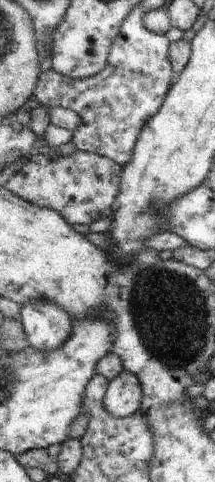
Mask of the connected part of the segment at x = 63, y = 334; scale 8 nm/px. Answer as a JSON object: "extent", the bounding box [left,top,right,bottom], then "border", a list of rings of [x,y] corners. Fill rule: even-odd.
{"extent":[21,301,75,352],"border":[[[32,301],[22,307],[21,315],[30,347],[40,352],[61,349],[74,332],[75,320],[50,301]]]}

